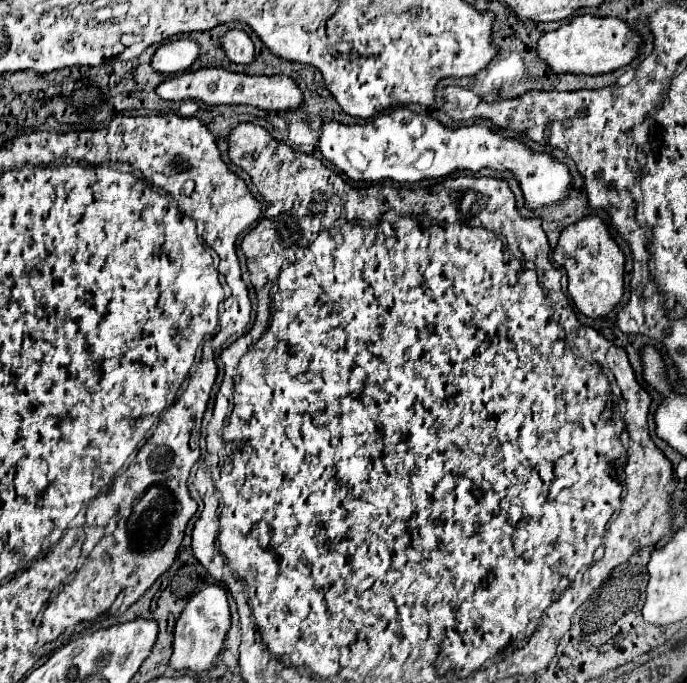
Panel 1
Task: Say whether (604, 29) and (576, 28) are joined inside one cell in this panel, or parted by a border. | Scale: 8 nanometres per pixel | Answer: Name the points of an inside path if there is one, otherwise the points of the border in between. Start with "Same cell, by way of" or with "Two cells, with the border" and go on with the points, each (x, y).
Same cell, by way of (580, 32)

